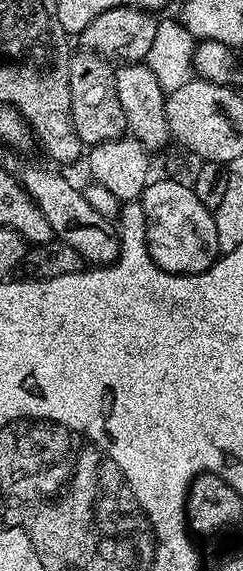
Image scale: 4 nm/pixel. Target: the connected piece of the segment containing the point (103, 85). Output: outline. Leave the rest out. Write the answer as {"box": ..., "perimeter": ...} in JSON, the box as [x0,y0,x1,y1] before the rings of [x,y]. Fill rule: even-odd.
{"box":[70,51,126,146],"perimeter":[[[78,51],[70,60],[70,113],[74,130],[85,146],[117,140],[126,133],[124,110],[118,101],[114,67],[93,52]]]}

